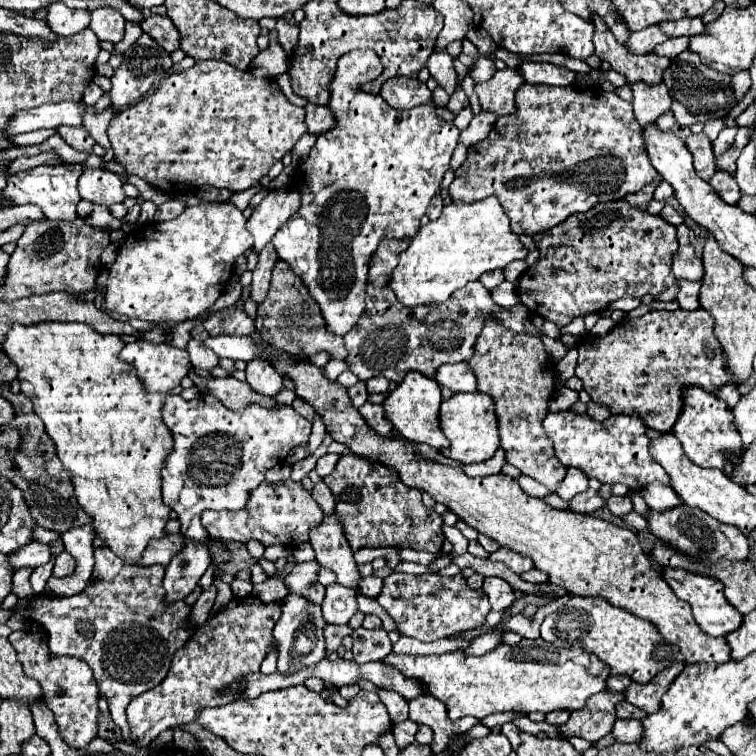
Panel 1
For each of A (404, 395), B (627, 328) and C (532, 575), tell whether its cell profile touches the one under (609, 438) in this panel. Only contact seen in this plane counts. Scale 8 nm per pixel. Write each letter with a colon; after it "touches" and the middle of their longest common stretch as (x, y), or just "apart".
A: apart
B: touches (633, 414)
C: apart

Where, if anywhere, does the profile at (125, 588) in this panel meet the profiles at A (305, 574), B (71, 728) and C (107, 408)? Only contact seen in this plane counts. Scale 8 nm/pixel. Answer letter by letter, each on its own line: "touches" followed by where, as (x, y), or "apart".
A: apart
B: touches (66, 655)
C: touches (120, 558)

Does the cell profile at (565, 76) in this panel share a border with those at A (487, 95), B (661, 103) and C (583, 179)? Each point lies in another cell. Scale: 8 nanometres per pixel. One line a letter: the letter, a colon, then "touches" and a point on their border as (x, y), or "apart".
A: touches (520, 75)
B: apart
C: touches (547, 84)

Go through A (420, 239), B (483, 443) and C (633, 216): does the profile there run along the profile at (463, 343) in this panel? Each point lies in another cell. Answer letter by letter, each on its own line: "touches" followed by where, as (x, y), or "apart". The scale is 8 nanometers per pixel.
A: touches (418, 305)
B: apart
C: touches (526, 308)

